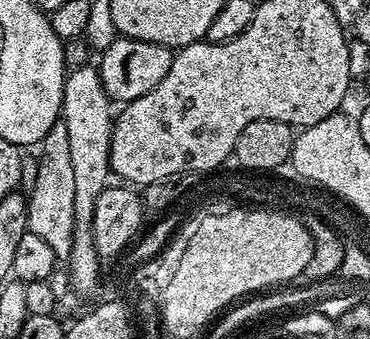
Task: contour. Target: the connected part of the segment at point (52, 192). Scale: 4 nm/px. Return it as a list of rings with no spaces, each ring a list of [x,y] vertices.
[[[61,120],[55,122],[53,128],[49,128],[39,152],[39,171],[31,182],[31,194],[26,195],[27,228],[30,233],[41,236],[41,240],[45,240],[49,248],[53,248],[56,259],[65,260],[71,251],[75,217],[73,216],[73,163],[69,157],[69,135],[65,132],[65,124]]]

